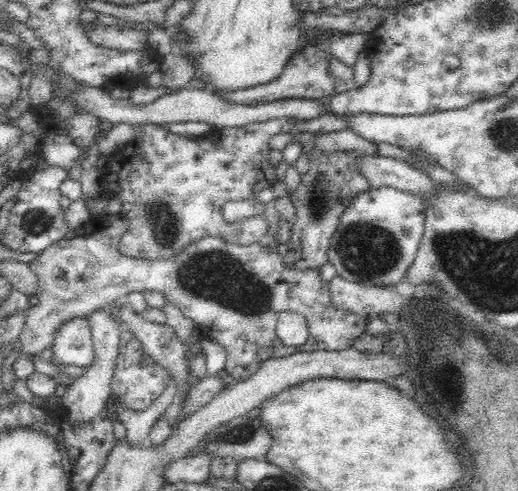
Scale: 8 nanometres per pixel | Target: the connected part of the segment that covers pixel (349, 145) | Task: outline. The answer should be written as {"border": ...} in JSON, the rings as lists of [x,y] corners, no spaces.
{"border":[[[351,128],[328,134],[315,133],[313,143],[314,147],[318,147],[323,153],[356,151],[363,155],[381,156],[377,143],[357,135]]]}

